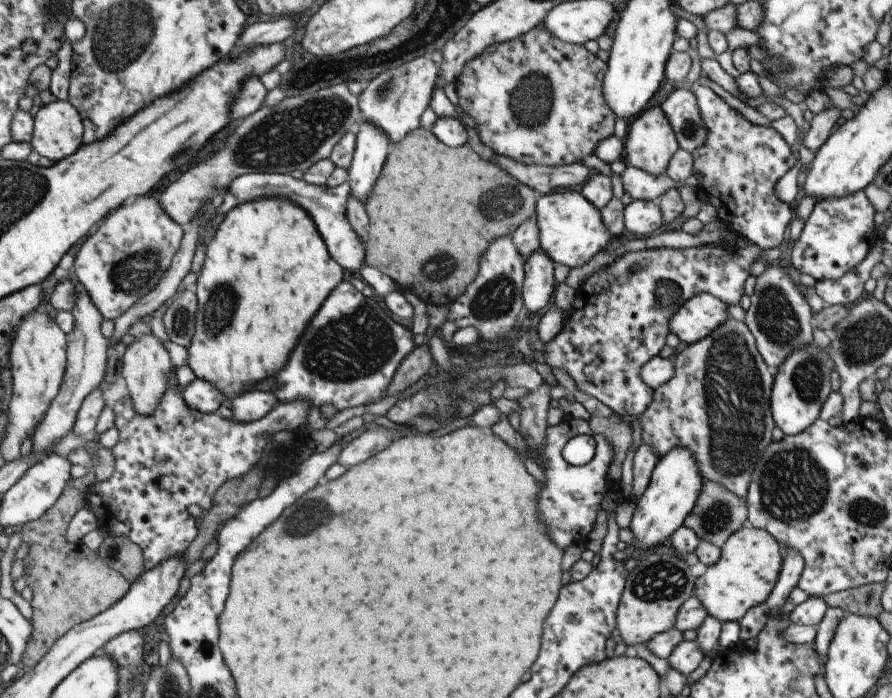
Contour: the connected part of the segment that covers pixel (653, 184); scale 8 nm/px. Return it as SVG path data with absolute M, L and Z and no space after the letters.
M627 165L620 177L624 192L637 200L656 201L668 188L678 186L665 173L652 175L631 165Z

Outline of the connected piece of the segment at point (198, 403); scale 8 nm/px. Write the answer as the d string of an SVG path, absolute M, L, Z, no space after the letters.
M193 379L180 393L183 402L200 413L214 413L225 399L221 392L201 379Z

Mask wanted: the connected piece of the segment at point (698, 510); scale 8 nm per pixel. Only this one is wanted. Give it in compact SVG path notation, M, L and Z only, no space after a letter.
M704 480L697 500L682 525L690 528L700 541L721 548L725 540L746 523L746 502L744 499L729 492L726 488L723 488L723 485Z

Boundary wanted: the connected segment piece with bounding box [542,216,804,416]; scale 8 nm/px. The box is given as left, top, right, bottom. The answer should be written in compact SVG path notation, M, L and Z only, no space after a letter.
M793 216L784 244L775 249L760 250L748 242L748 245L740 250L735 247L736 252L730 252L733 248L731 246L706 244L688 249L645 248L640 251L626 251L616 256L611 263L587 277L574 290L573 300L567 309L567 321L549 342L542 344L544 363L548 364L551 370L563 370L575 382L576 388L611 408L613 414L639 416L651 402L653 392L639 376L641 367L651 360L651 357L659 354L669 332L669 319L677 309L688 298L701 293L712 294L728 305L738 304L744 292L745 279L750 274L751 263L757 257L763 257L768 262L779 258L788 241L799 236L803 223L803 220Z

